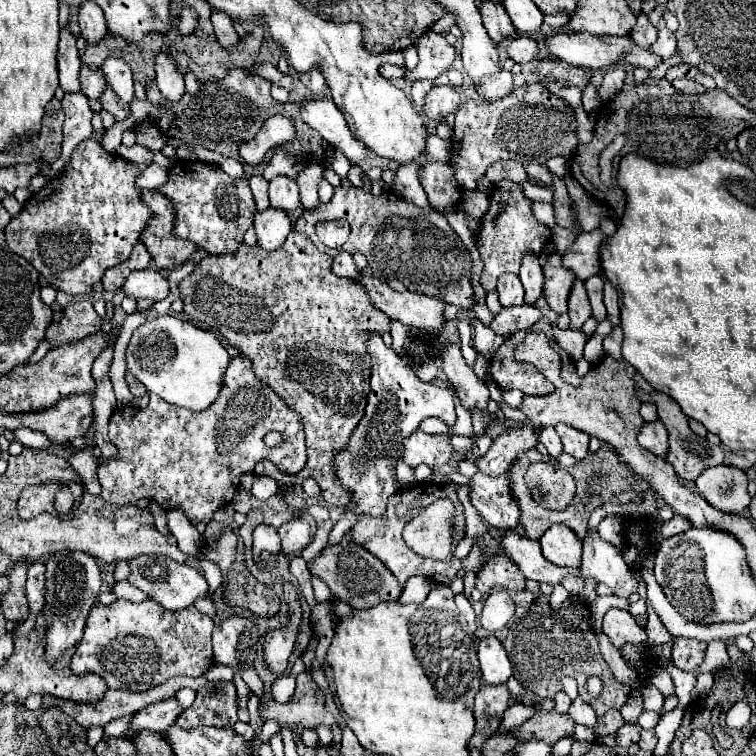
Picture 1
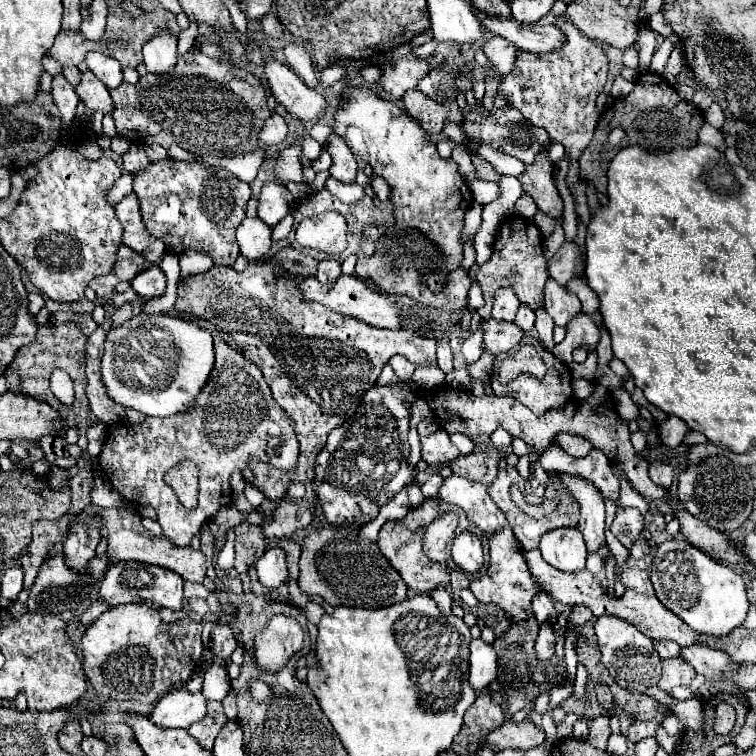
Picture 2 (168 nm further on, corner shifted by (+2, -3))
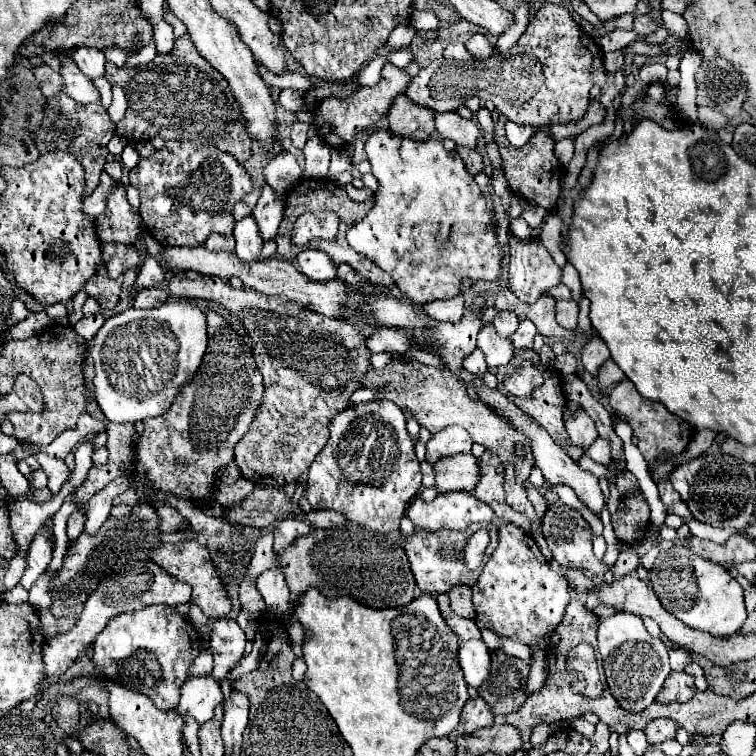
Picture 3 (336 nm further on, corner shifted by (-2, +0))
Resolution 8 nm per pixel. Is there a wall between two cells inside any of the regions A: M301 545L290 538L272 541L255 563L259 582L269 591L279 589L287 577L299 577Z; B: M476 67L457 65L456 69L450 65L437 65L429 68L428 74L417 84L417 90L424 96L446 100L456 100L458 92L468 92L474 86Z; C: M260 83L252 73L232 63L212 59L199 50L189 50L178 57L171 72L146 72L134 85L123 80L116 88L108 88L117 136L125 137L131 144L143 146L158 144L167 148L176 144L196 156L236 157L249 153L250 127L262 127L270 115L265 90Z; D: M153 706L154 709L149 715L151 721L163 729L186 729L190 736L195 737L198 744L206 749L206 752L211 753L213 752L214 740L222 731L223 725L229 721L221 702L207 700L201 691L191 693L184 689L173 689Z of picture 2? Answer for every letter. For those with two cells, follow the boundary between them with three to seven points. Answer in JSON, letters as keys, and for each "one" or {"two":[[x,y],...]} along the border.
{"A":{"two":[[271,544],[283,554],[289,576]]},"B":"one","C":"one","D":{"two":[[207,700],[205,715],[197,723],[193,723],[186,729]]}}

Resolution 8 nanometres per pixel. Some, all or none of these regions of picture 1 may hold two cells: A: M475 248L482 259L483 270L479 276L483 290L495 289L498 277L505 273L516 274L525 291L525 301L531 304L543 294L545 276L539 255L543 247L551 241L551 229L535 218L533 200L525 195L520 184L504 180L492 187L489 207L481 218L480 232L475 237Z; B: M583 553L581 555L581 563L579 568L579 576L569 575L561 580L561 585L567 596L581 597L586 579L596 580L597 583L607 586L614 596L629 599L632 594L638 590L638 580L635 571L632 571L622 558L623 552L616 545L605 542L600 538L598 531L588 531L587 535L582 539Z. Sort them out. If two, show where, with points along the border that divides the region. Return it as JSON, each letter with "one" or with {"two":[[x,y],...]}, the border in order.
{"A":{"two":[[538,255],[530,250],[525,253],[522,256],[517,274]]},"B":"one"}

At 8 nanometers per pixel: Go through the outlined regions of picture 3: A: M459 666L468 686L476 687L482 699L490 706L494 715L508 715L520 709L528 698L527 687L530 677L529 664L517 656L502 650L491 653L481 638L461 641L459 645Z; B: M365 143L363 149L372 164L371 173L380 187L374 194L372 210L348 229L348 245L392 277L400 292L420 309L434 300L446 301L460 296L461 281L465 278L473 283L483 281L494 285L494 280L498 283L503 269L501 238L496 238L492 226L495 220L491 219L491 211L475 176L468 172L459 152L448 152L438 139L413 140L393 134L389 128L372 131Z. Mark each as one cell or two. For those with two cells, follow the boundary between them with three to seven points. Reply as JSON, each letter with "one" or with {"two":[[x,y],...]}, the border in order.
{"A":{"two":[[492,653],[493,662],[488,676],[477,689]]},"B":"one"}

